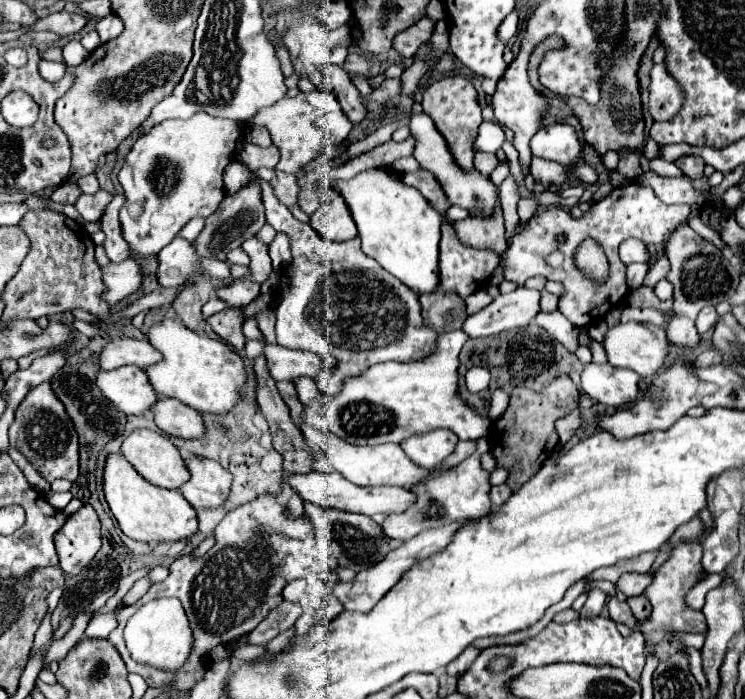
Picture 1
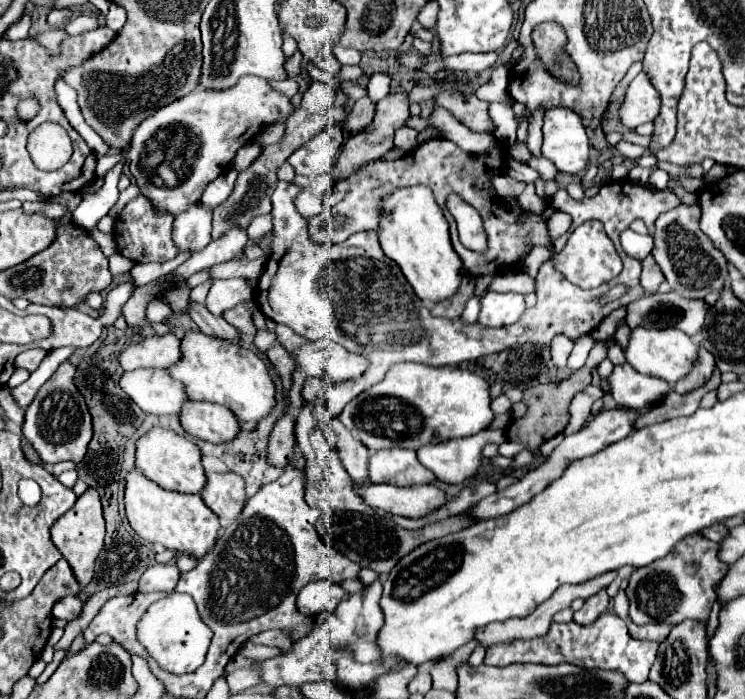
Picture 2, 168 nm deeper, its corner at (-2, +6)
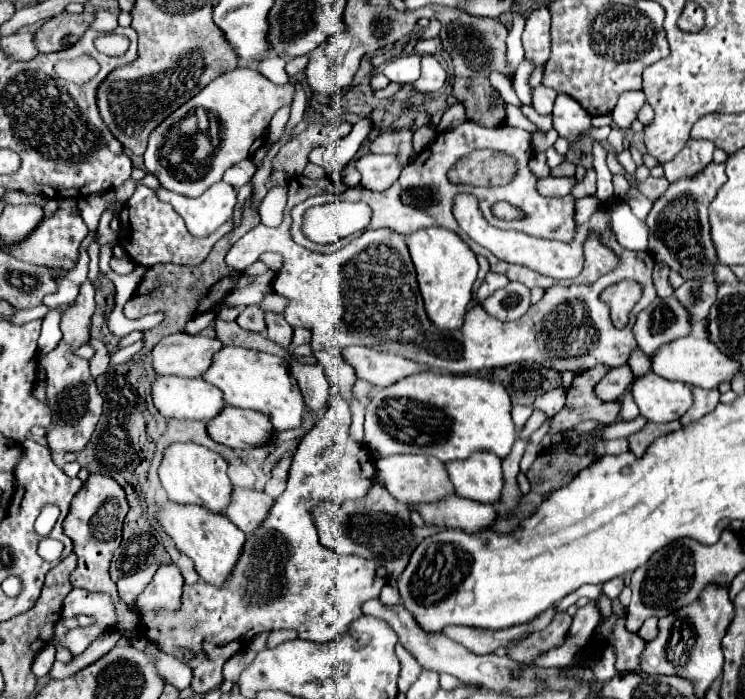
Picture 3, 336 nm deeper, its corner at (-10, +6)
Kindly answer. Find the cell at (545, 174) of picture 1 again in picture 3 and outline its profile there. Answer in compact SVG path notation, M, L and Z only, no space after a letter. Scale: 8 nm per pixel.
M536 86L534 88L534 110L540 114L552 114L552 106L554 106L554 98L556 98L556 90L548 88L548 86Z

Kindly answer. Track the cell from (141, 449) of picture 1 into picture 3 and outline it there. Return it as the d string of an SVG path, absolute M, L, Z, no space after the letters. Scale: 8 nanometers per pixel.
M188 442L188 444L172 444L164 452L164 460L158 468L158 476L160 476L162 488L168 492L168 498L172 502L198 504L210 512L224 514L224 510L228 508L228 502L232 500L232 482L226 470L228 470L228 462L220 454L200 444Z

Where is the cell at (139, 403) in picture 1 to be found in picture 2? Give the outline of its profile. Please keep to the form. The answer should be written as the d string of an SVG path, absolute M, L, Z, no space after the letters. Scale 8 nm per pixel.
M132 370L120 378L120 388L146 414L178 414L184 400L188 400L184 386L166 370Z

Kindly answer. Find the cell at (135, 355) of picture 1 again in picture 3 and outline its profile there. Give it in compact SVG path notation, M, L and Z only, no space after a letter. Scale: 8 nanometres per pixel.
M184 332L164 336L158 346L152 350L152 364L156 374L168 374L168 376L184 376L184 378L200 378L204 370L212 364L212 356L222 348L222 342L218 338L206 338L202 334L190 336Z

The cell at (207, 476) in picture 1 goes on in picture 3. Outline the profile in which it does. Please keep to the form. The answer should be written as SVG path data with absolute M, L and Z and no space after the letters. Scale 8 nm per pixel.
M234 488L232 502L226 508L226 516L248 536L252 536L258 528L260 522L268 516L268 510L272 508L274 498L270 498L264 492L258 490L244 490L244 488Z

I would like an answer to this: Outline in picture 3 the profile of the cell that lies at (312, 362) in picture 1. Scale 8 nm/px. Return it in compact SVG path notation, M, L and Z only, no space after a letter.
M348 346L344 350L344 358L354 368L358 378L368 380L376 386L392 386L400 378L422 372L422 364L418 362L366 346Z

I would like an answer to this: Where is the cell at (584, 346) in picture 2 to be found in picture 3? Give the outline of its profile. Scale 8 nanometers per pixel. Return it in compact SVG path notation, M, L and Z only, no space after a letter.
M556 388L556 390L552 390L552 392L546 392L546 394L538 396L536 402L534 402L534 408L544 410L548 416L554 416L554 414L558 414L558 412L562 410L564 402L566 402L564 390L562 390L562 388Z

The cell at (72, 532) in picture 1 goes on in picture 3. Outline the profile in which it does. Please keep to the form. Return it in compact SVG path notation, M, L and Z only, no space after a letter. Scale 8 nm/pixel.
M90 474L90 478L84 482L82 490L76 494L76 498L72 500L70 512L64 520L64 534L72 538L74 542L74 554L78 556L78 566L72 572L72 586L74 588L84 588L90 592L106 592L110 594L114 608L116 608L116 630L122 634L120 644L132 645L132 640L138 634L140 628L140 612L134 610L130 604L126 604L118 592L116 592L116 584L110 580L108 568L110 568L110 560L114 550L120 546L122 540L122 524L124 518L128 514L128 500L126 500L126 492L124 488L110 476L102 476L102 474Z

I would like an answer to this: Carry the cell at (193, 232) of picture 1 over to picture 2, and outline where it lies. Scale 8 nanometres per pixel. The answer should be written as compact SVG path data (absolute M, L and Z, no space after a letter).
M228 168L220 178L216 178L216 182L210 182L200 198L200 204L208 210L214 210L216 206L220 206L234 190L234 182L236 182L238 172L234 168Z

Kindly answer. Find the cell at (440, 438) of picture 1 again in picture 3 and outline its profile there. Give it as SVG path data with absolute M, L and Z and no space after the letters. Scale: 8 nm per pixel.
M476 452L466 460L446 462L446 468L458 496L482 504L494 504L500 500L504 476L496 454Z

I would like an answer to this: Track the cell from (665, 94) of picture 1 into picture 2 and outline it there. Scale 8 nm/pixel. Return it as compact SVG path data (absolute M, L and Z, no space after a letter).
M640 72L628 86L626 98L620 108L620 120L628 128L636 128L646 122L654 122L660 112L660 94L652 86L648 74Z

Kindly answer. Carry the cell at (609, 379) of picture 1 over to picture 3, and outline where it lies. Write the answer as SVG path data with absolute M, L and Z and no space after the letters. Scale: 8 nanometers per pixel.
M648 372L634 380L632 396L640 414L656 424L666 424L684 416L692 406L692 386L686 382L672 382Z

